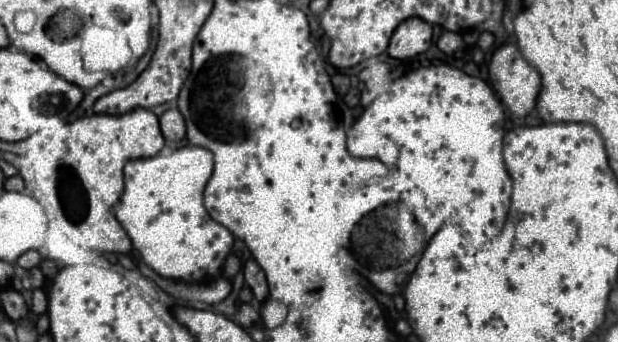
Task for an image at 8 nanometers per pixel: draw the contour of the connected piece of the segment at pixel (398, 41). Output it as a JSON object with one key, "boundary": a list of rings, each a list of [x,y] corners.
{"boundary":[[[412,17],[400,23],[398,29],[394,31],[388,45],[388,55],[394,59],[410,59],[414,55],[428,51],[430,41],[432,41],[432,25],[428,25],[418,17]]]}

